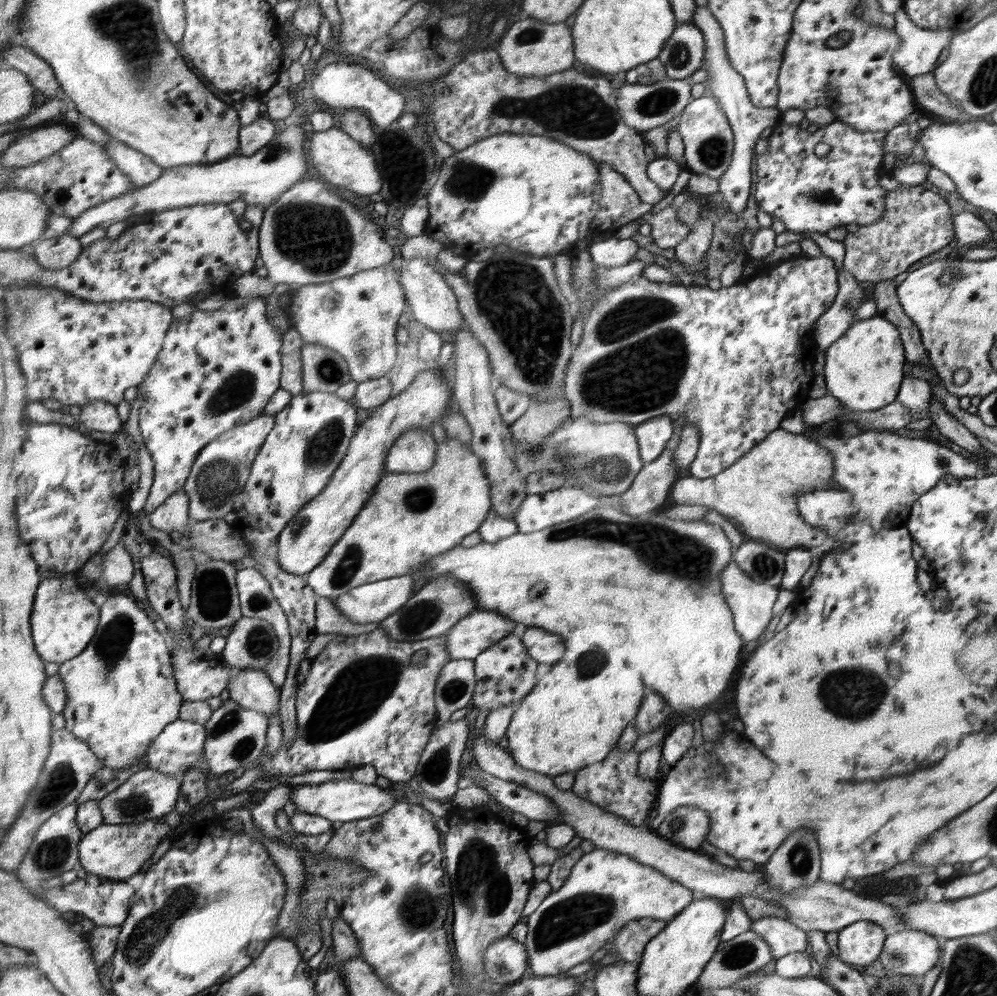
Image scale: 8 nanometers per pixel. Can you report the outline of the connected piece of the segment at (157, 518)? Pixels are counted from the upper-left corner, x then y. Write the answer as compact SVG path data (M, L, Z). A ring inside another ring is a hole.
M181 488L154 512L148 514L151 525L162 532L184 531L190 521L190 497Z

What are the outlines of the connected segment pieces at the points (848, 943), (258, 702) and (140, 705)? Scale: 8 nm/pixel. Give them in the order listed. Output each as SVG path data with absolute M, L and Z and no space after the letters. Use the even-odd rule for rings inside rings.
M860 920L835 932L832 942L842 961L854 968L870 969L869 964L879 959L886 937L878 924Z
M241 669L227 684L229 700L247 709L261 712L270 720L278 715L279 689L264 671Z
M110 595L101 598L99 630L95 632L90 646L74 659L59 663L58 674L66 691L66 706L61 715L65 718L65 729L81 738L92 752L114 770L136 764L140 755L146 752L158 738L163 728L179 719L184 696L172 676L170 654L166 641L156 632L146 612L128 595Z

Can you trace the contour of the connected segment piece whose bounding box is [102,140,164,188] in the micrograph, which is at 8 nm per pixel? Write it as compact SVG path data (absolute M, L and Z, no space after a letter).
M111 140L110 143L102 145L109 157L117 164L117 167L131 178L137 188L154 183L164 168L156 164L151 157L146 156L139 149L132 148L126 143Z

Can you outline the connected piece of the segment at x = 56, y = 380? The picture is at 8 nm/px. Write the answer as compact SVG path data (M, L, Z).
M17 284L6 285L6 297L2 301L2 308L6 314L6 332L14 333L14 328L18 328L24 322L24 316L28 314L28 310L42 298L48 294L54 294L54 306L58 306L58 316L62 320L56 320L54 326L58 326L54 330L54 348L46 348L46 346L24 346L24 342L28 344L28 338L24 336L22 340L16 342L16 348L22 372L28 372L28 388L32 388L32 400L43 401L49 398L59 400L62 404L68 406L83 407L96 400L104 400L112 404L118 404L124 398L124 391L130 386L141 384L151 371L152 365L156 364L156 360L163 350L164 337L167 336L168 324L172 324L172 314L168 314L168 308L164 308L162 304L152 304L148 300L122 300L112 302L94 302L84 301L70 295L64 296L63 290L58 290L56 296L56 288L49 286L17 286Z

